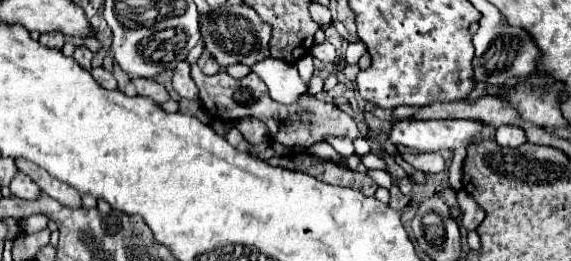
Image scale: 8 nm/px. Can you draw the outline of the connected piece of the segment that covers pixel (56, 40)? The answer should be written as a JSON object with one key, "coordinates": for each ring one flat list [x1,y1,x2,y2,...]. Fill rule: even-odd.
{"coordinates":[[42,33,38,41,40,41,42,45,46,45,46,47,62,49,62,45,64,45,64,35,62,35,62,33]]}

